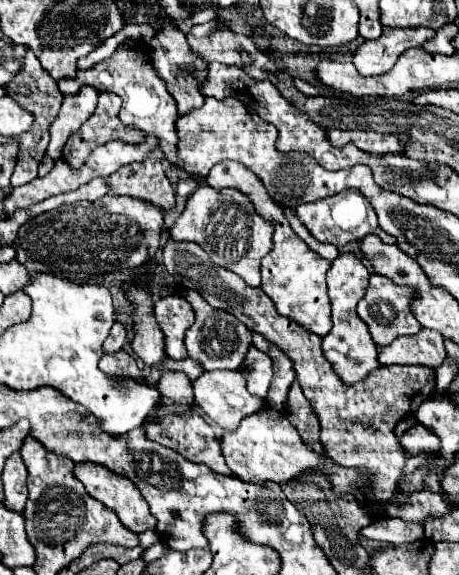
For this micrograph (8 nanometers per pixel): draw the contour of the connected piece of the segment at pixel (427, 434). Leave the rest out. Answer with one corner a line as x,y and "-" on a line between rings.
415,424
409,430
405,430
405,434
399,438
401,446
405,448
405,452
409,456
421,456
421,454
439,454
439,436
435,436
429,428
425,428
423,424

